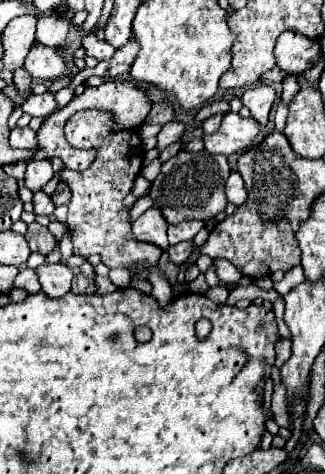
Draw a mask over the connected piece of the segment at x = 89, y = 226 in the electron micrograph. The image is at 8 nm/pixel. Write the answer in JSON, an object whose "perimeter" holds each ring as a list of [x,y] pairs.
{"perimeter":[[[99,109],[79,111],[65,123],[65,137],[77,149],[95,149],[95,161],[85,171],[61,171],[61,181],[65,181],[71,189],[69,201],[69,217],[67,227],[73,239],[73,253],[79,257],[87,257],[97,253],[101,263],[109,269],[129,267],[131,263],[145,261],[149,265],[157,265],[161,257],[161,249],[151,243],[139,243],[131,239],[131,215],[129,207],[123,199],[131,193],[133,183],[143,167],[143,143],[137,129],[115,129],[113,115]]]}

